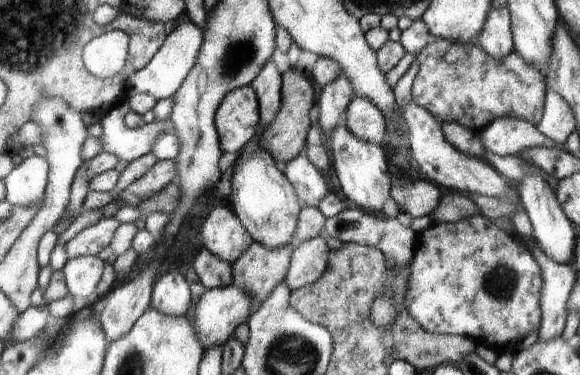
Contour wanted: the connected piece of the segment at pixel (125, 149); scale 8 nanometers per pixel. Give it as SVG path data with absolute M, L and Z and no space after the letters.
M121 102L119 109L101 118L103 133L100 136L103 152L117 155L119 160L127 162L137 161L145 155L151 154L155 141L165 133L175 134L175 127L171 119L154 121L137 129L125 127L124 119L128 114L125 102Z

